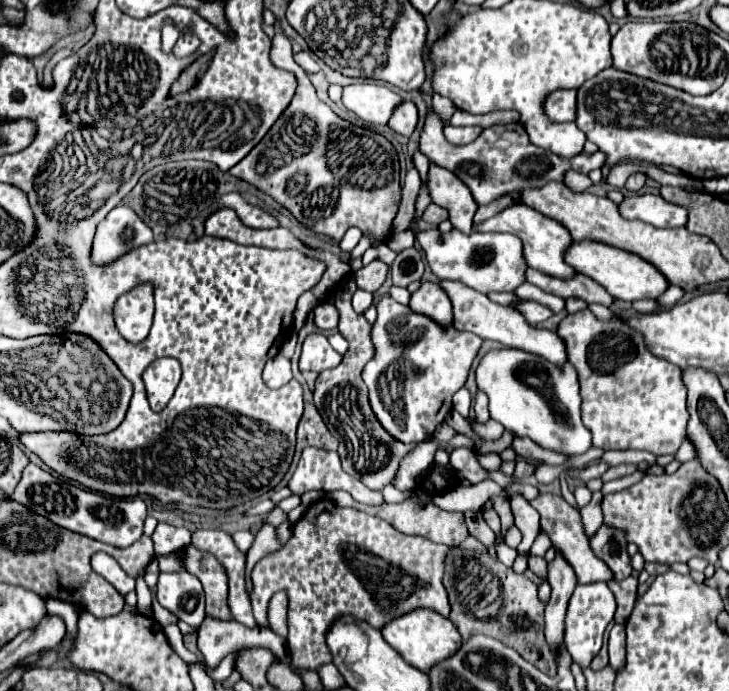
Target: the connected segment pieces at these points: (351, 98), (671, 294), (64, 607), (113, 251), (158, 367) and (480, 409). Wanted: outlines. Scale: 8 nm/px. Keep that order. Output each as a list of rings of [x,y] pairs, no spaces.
[[[357,82],[343,88],[343,104],[361,120],[387,124],[403,98],[379,82]]]
[[[669,286],[669,290],[661,298],[657,298],[657,300],[659,300],[661,308],[669,308],[669,306],[677,304],[683,298],[683,294],[685,294],[685,290],[681,286]]]
[[[49,600],[47,602],[47,612],[53,614],[53,616],[63,618],[63,622],[67,626],[67,632],[75,632],[75,628],[77,628],[77,612],[75,612],[75,608],[71,604],[61,602],[61,600]]]
[[[115,206],[97,226],[91,246],[91,262],[95,266],[113,264],[127,252],[149,242],[153,242],[153,232],[141,218],[137,218],[129,206]]]
[[[159,358],[145,370],[143,382],[153,410],[159,412],[161,408],[167,406],[179,380],[181,380],[181,366],[175,358]]]
[[[477,390],[475,392],[475,414],[477,422],[487,422],[489,420],[489,410],[487,410],[487,394]]]

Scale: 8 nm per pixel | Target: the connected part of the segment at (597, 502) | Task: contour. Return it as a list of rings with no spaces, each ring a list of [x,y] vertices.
[[[593,492],[593,498],[591,498],[591,502],[585,506],[585,508],[581,508],[579,512],[581,512],[581,518],[583,518],[583,526],[585,526],[585,530],[587,530],[587,536],[591,538],[595,532],[597,532],[597,528],[603,524],[603,514],[601,514],[601,494],[599,492]]]

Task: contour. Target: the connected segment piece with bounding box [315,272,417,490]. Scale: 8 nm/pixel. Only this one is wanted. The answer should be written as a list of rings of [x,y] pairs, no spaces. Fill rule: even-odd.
[[[349,272],[341,284],[341,288],[335,294],[335,308],[339,310],[339,334],[349,342],[349,350],[343,356],[341,364],[323,370],[315,382],[315,406],[331,430],[331,434],[339,440],[339,456],[343,462],[343,470],[357,480],[361,480],[365,486],[381,490],[385,488],[397,474],[401,460],[417,446],[417,444],[405,444],[393,436],[387,434],[385,428],[381,428],[381,422],[371,410],[367,386],[361,378],[361,370],[365,362],[369,362],[375,354],[375,346],[371,342],[371,324],[365,320],[365,316],[359,316],[351,308],[351,296],[355,294],[355,272]]]

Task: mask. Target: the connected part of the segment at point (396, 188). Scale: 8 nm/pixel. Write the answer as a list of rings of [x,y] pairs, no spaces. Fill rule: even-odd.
[[[275,24],[271,62],[277,68],[297,74],[299,86],[285,114],[271,126],[265,138],[229,174],[253,184],[285,206],[305,228],[341,240],[349,226],[357,226],[375,240],[375,246],[389,238],[393,220],[401,204],[399,160],[393,144],[373,130],[359,128],[339,118],[323,104],[307,74],[293,62],[291,42]],[[329,148],[337,150],[337,174],[329,166]],[[259,166],[259,172],[257,172]]]

